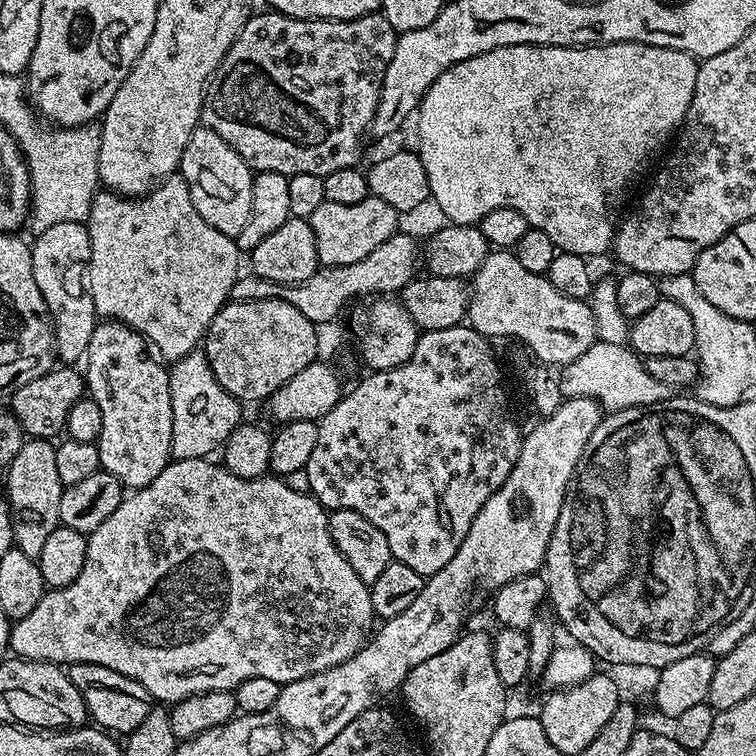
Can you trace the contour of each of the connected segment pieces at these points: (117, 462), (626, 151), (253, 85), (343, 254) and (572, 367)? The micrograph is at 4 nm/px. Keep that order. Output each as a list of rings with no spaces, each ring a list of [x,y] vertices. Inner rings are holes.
[[[105,319],[96,325],[86,357],[86,392],[102,410],[100,467],[128,490],[154,482],[173,459],[169,369],[159,359],[148,360],[148,352],[140,333],[119,320]]]
[[[523,44],[502,46],[486,54],[466,58],[450,66],[450,70],[443,72],[430,85],[420,99],[419,109],[414,116],[417,144],[415,147],[420,153],[422,166],[426,166],[426,182],[430,182],[431,203],[433,205],[436,203],[440,207],[441,214],[445,216],[443,219],[449,224],[479,225],[481,218],[490,214],[490,210],[499,208],[518,210],[522,218],[526,218],[528,225],[548,235],[550,242],[554,242],[559,251],[583,257],[607,253],[613,247],[618,217],[621,215],[620,207],[623,206],[628,191],[635,186],[636,179],[647,170],[648,163],[665,151],[666,145],[683,124],[684,115],[690,110],[690,102],[694,98],[694,82],[697,78],[697,57],[682,50],[670,50],[649,44],[606,44],[590,48]]]
[[[263,11],[249,15],[238,38],[234,38],[230,50],[212,73],[204,93],[204,106],[200,110],[203,127],[214,130],[218,138],[226,138],[228,145],[256,172],[277,172],[287,177],[294,174],[318,174],[324,177],[326,174],[334,174],[334,170],[357,167],[361,163],[360,139],[363,138],[364,132],[366,136],[371,129],[382,82],[386,78],[386,66],[390,66],[390,58],[394,58],[394,46],[398,35],[394,26],[390,26],[390,22],[386,22],[382,14],[359,16],[353,20],[299,20],[293,16],[283,16],[281,12]]]
[[[371,194],[362,198],[362,202],[354,202],[354,206],[345,206],[339,202],[324,200],[322,206],[318,206],[318,210],[314,210],[310,219],[314,238],[318,242],[318,258],[321,265],[326,268],[350,266],[350,262],[359,262],[361,258],[366,258],[366,254],[371,254],[376,247],[382,246],[382,242],[386,242],[386,238],[395,236],[398,231],[398,225],[396,225],[398,213],[394,210],[394,206],[390,206],[390,202],[382,202],[382,198]]]
[[[596,341],[581,357],[563,365],[559,373],[559,389],[562,390],[565,399],[589,397],[608,412],[647,408],[673,399],[674,390],[650,375],[639,355],[633,349],[627,348],[629,347],[624,344]]]

